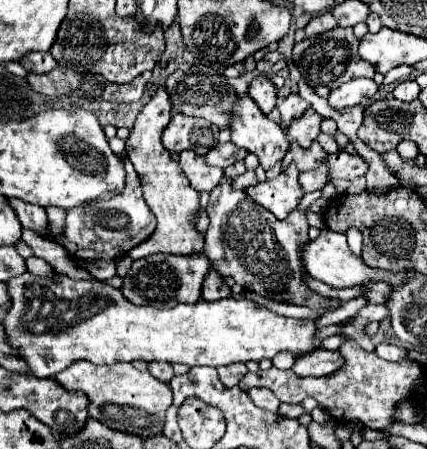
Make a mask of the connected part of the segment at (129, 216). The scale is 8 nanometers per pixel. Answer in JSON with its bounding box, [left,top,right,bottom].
[43,156,155,258]

